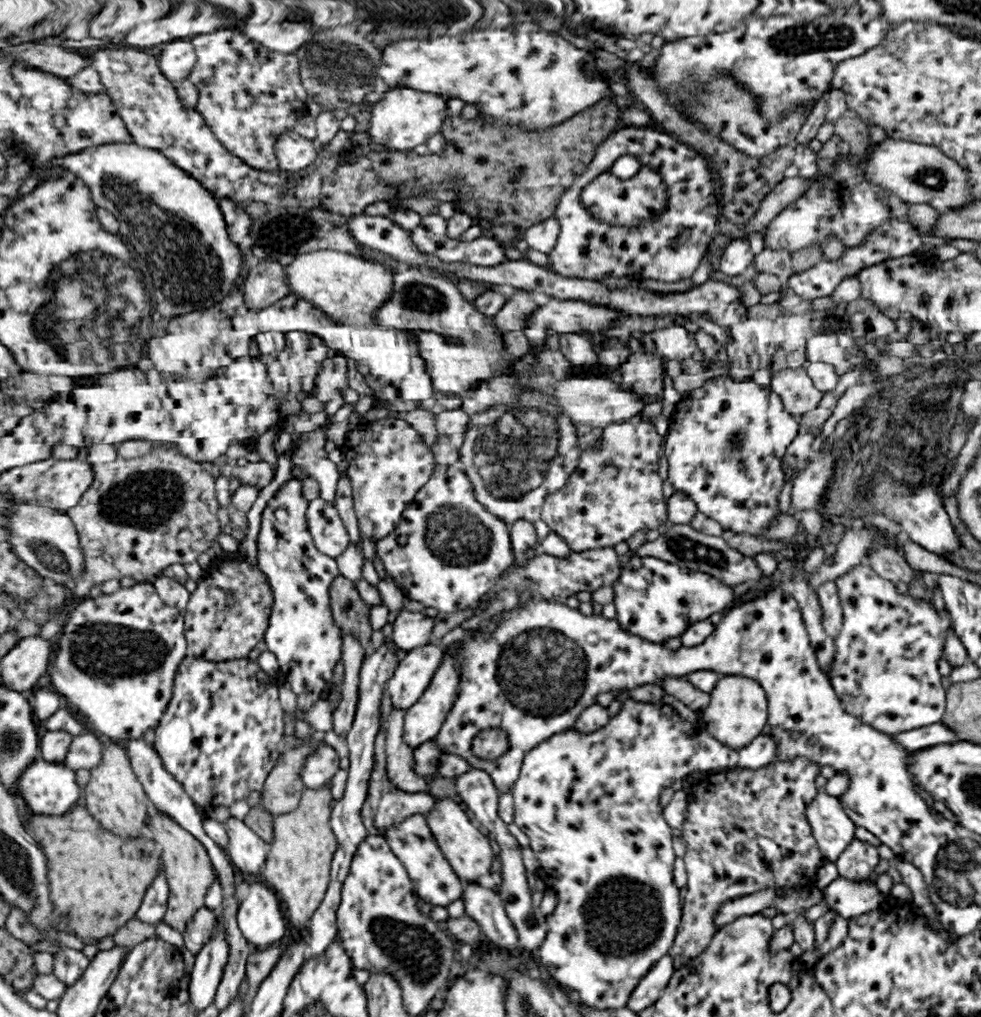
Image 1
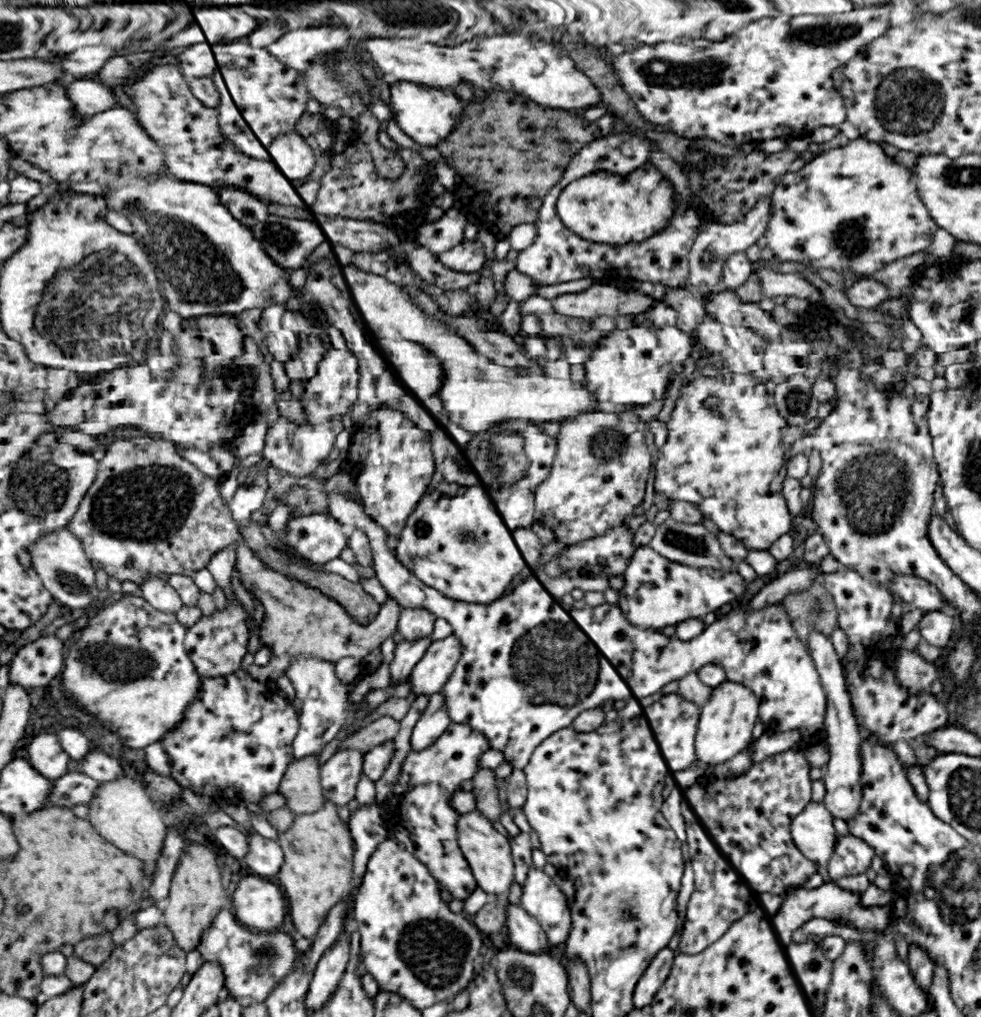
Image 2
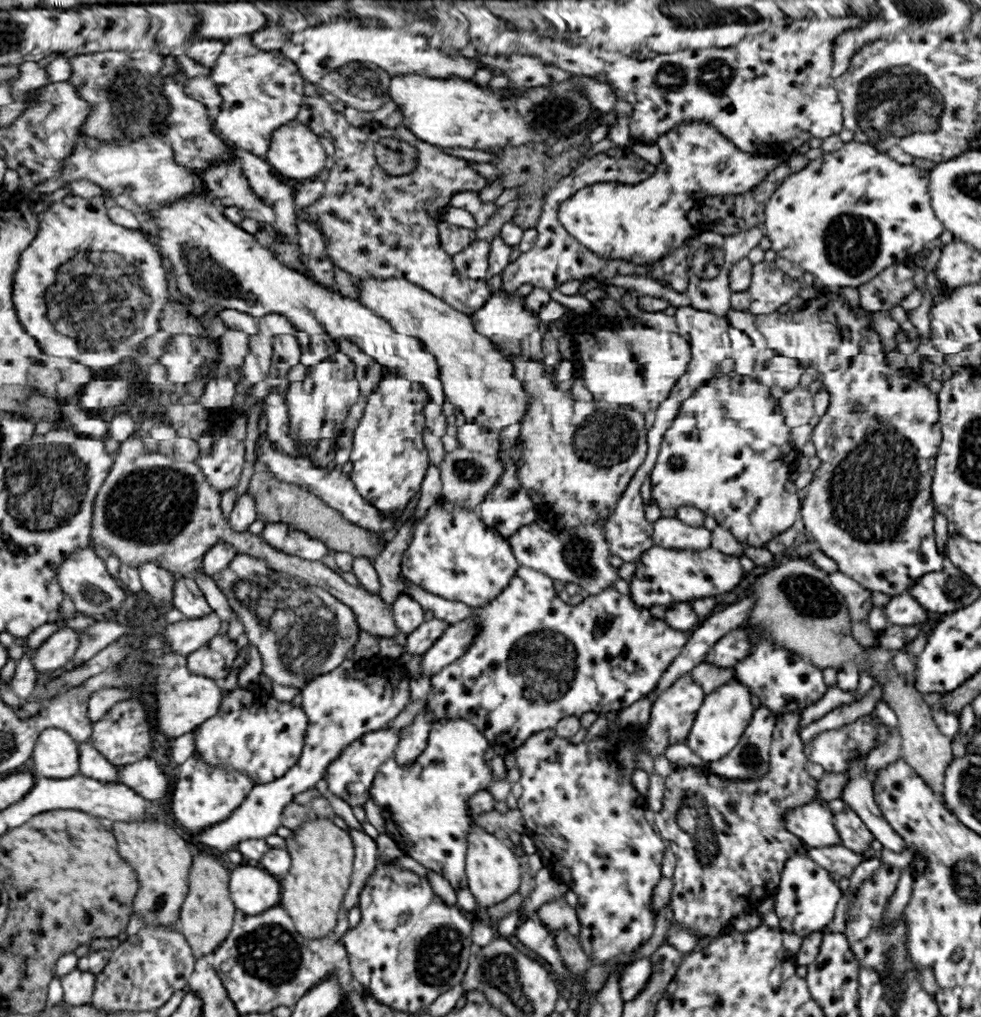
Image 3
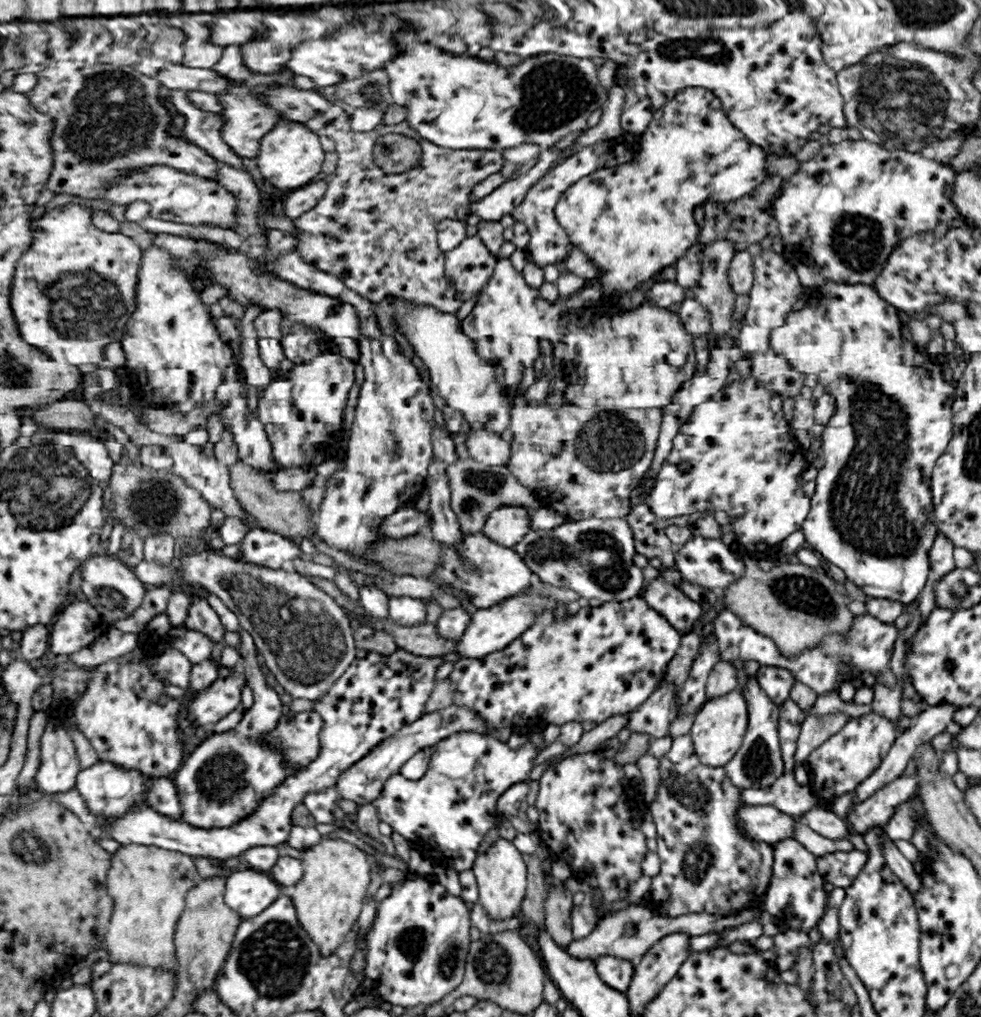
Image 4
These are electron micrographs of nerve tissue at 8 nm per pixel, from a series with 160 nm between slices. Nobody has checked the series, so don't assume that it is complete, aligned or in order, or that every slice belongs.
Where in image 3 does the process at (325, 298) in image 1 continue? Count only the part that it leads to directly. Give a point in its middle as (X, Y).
(473, 375)

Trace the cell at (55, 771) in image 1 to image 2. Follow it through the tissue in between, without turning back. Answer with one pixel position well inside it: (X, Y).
(22, 790)

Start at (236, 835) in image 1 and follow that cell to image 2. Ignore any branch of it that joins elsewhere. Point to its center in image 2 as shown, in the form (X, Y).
(266, 857)

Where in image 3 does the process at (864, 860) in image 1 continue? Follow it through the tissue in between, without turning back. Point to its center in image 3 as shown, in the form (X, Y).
(850, 828)

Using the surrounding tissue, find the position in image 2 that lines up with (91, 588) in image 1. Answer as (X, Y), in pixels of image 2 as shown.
(85, 601)

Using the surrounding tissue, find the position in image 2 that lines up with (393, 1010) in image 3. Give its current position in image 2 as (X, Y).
(395, 1016)

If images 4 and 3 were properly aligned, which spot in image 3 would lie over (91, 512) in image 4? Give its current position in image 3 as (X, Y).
(93, 515)

